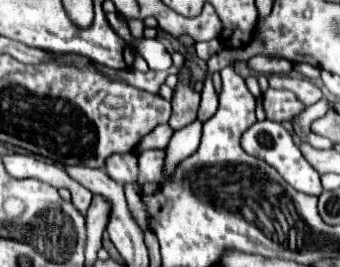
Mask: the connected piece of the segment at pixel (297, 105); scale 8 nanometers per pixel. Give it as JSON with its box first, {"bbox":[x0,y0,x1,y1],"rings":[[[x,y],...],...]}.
{"bbox":[264,89,304,121],"rings":[[[268,89],[264,93],[264,111],[266,119],[270,121],[292,121],[292,117],[298,115],[302,109],[304,105],[290,91]]]}

